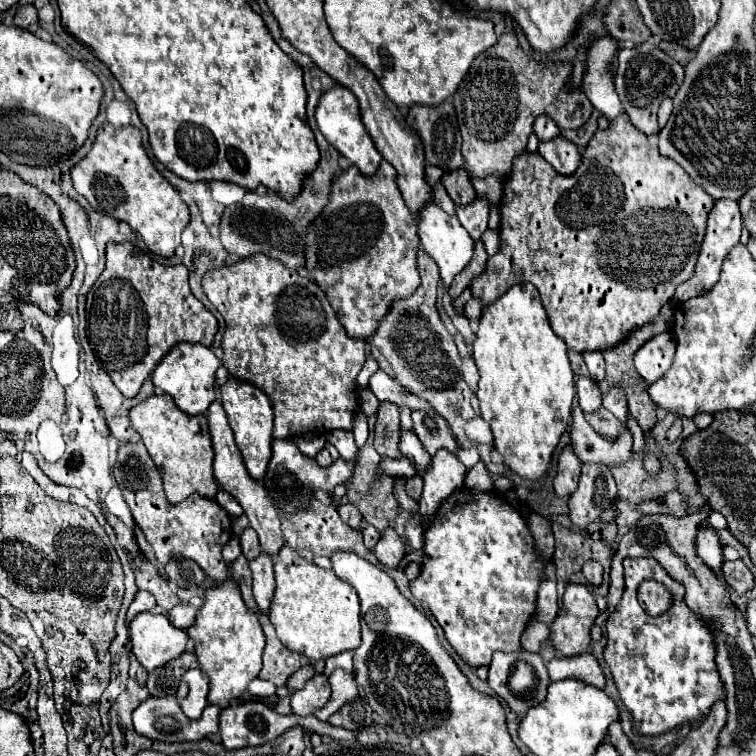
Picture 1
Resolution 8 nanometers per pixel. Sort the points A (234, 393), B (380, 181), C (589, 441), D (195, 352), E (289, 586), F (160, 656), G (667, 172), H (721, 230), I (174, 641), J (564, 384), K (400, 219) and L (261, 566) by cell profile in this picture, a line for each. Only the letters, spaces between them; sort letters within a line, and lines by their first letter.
A
B K
C
D
E
F I
G
H
J
L

